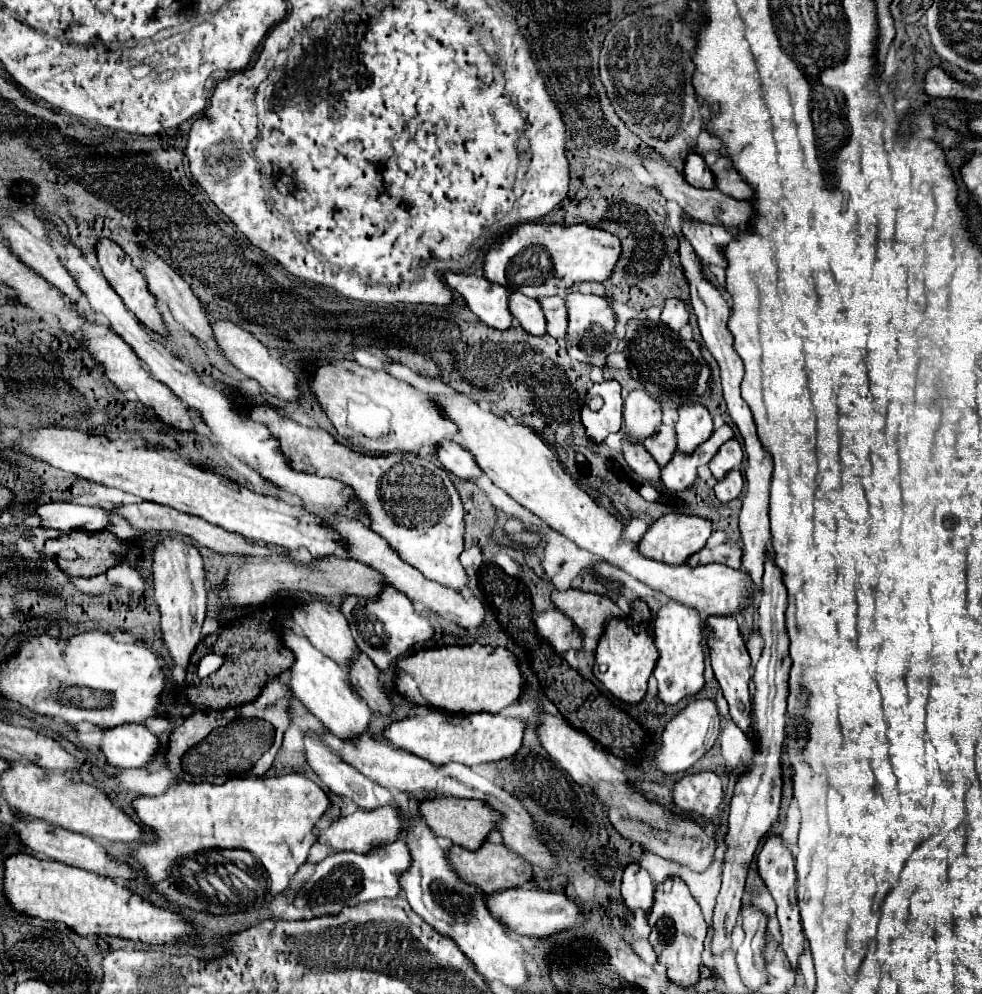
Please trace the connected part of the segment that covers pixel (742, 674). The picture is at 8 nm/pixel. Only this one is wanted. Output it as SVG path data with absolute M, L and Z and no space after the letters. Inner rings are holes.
M708 617L706 623L714 631L714 639L710 641L710 657L712 657L714 675L720 683L722 691L724 691L724 699L728 701L730 715L732 715L734 723L748 735L750 743L752 743L752 697L750 697L752 665L750 665L748 651L744 647L744 639L738 631L738 625L736 625L734 617Z

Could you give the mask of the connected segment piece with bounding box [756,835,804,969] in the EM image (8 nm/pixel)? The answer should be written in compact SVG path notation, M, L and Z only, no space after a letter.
M768 835L758 857L756 857L756 865L758 865L758 873L762 877L762 881L766 883L766 887L770 889L778 911L778 923L780 923L780 933L782 933L782 949L788 955L788 961L792 965L792 969L798 967L798 957L802 953L802 925L800 925L800 909L798 909L798 899L796 899L796 871L794 871L794 859L792 853L788 851L788 847L784 845L780 835Z

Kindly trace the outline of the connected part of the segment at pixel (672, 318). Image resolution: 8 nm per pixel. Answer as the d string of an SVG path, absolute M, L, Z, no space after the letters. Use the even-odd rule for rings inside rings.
M668 299L664 309L662 309L662 321L674 329L674 331L680 331L686 323L688 323L688 309L686 305L680 301L680 299Z

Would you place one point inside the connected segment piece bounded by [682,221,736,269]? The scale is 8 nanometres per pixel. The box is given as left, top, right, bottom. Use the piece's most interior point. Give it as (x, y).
(708, 241)

